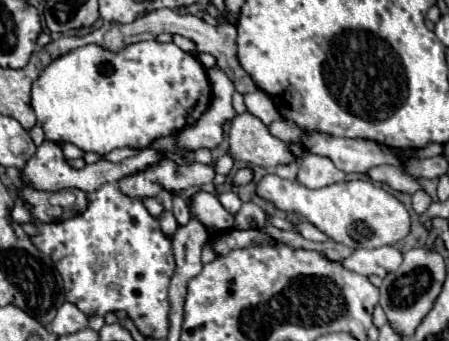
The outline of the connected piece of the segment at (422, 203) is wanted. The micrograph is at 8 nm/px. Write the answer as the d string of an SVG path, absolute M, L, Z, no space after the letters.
M418 190L416 194L412 194L412 206L414 206L414 210L418 212L418 214L422 214L422 212L426 212L426 208L430 206L430 196L424 192L424 190Z

